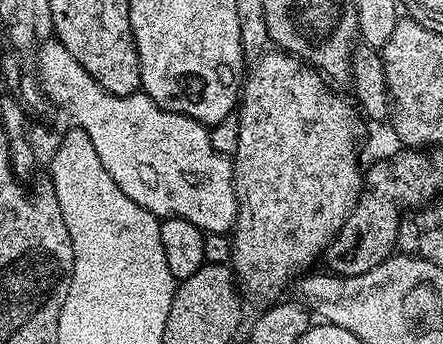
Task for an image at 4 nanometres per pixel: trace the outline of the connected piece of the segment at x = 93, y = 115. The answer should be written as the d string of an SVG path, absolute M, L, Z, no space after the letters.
M42 40L36 46L36 53L35 76L45 92L46 102L50 106L58 105L73 120L70 122L76 128L87 131L87 139L91 139L103 167L107 167L107 175L111 175L111 179L119 183L127 199L135 199L139 207L151 211L159 219L167 217L187 219L187 223L195 223L195 227L199 227L205 233L228 234L232 230L237 224L233 162L219 151L215 151L206 126L200 125L187 115L179 115L159 107L144 91L131 95L115 95L99 87L99 83L95 83L95 79L91 79L91 75L83 71L79 59L75 59L75 55L71 55L71 51L67 51L67 47L63 47L61 41Z

